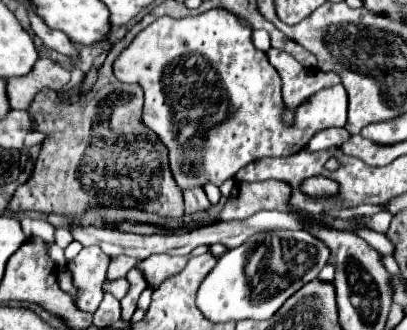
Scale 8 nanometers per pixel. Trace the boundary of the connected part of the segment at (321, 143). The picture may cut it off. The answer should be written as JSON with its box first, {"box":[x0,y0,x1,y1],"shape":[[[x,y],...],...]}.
{"box":[305,129,349,151],"shape":[[[323,129],[311,137],[311,141],[307,143],[305,149],[307,151],[321,151],[321,149],[329,149],[333,145],[341,147],[347,139],[349,139],[349,133],[345,129]]]}

